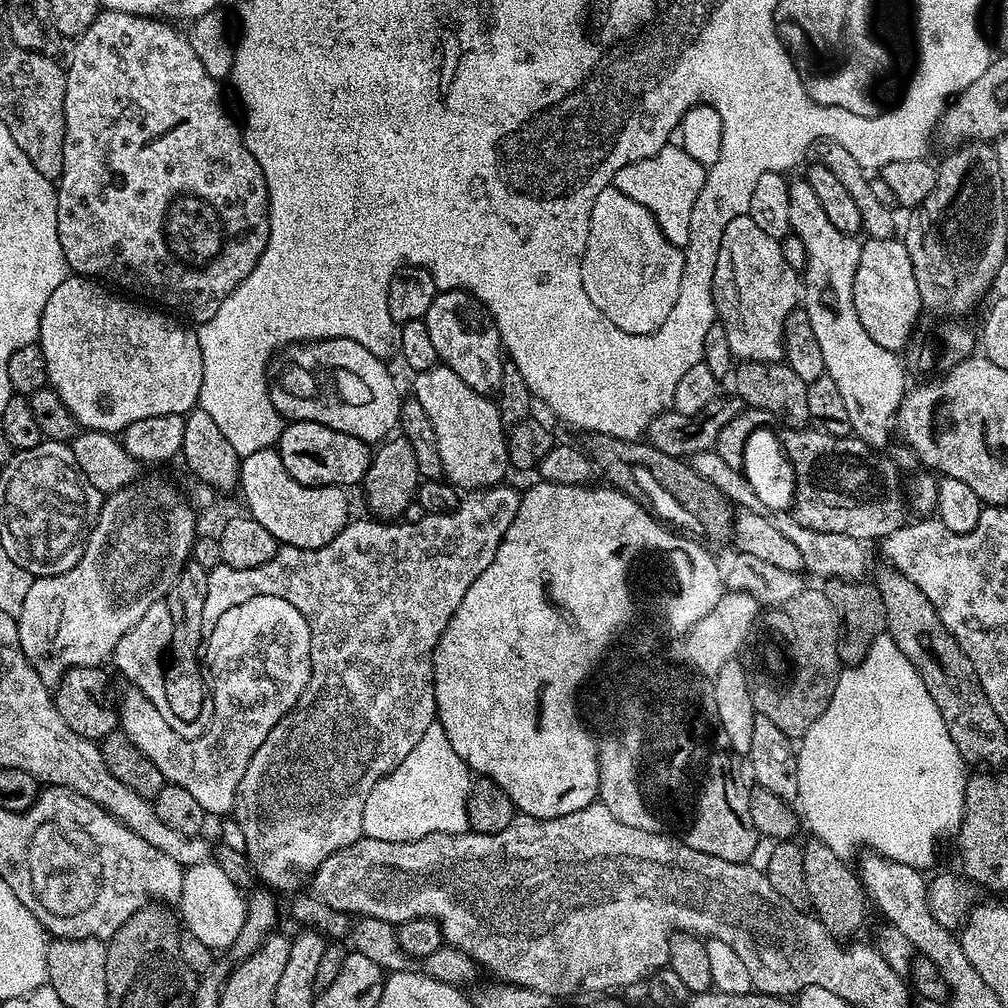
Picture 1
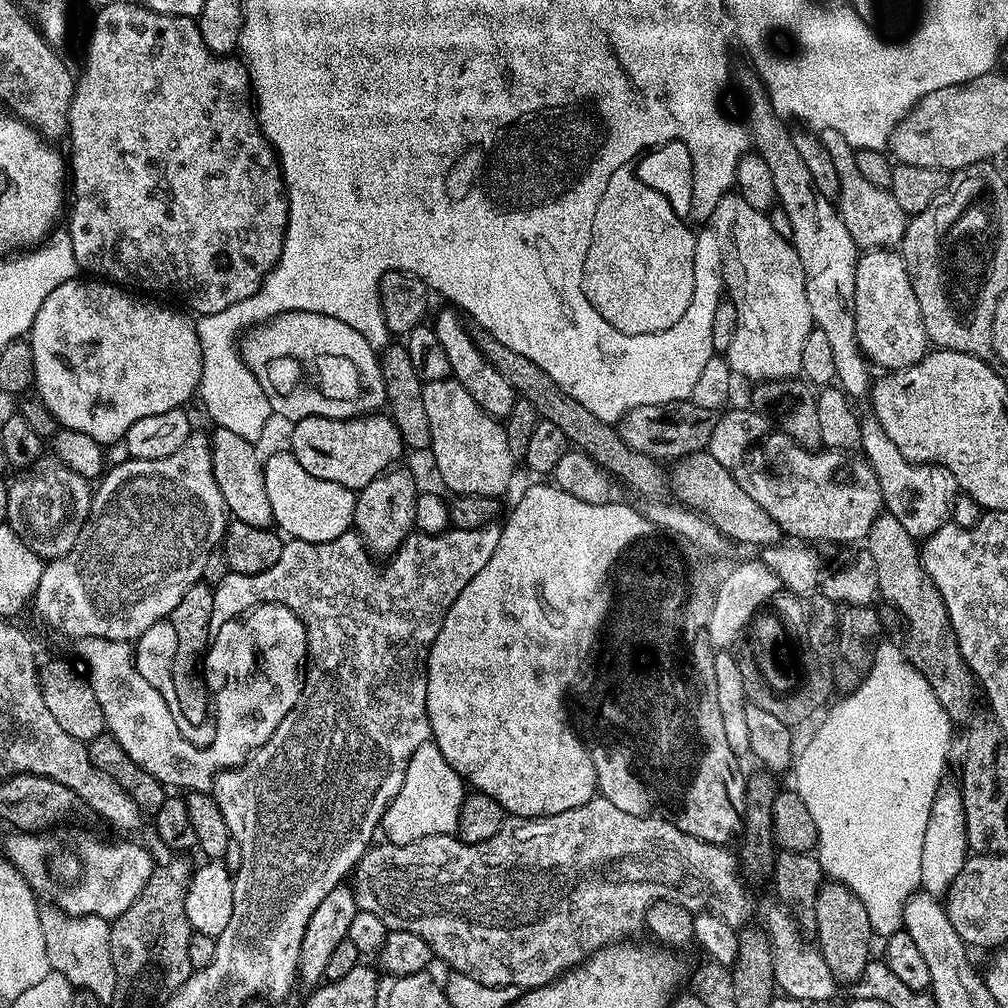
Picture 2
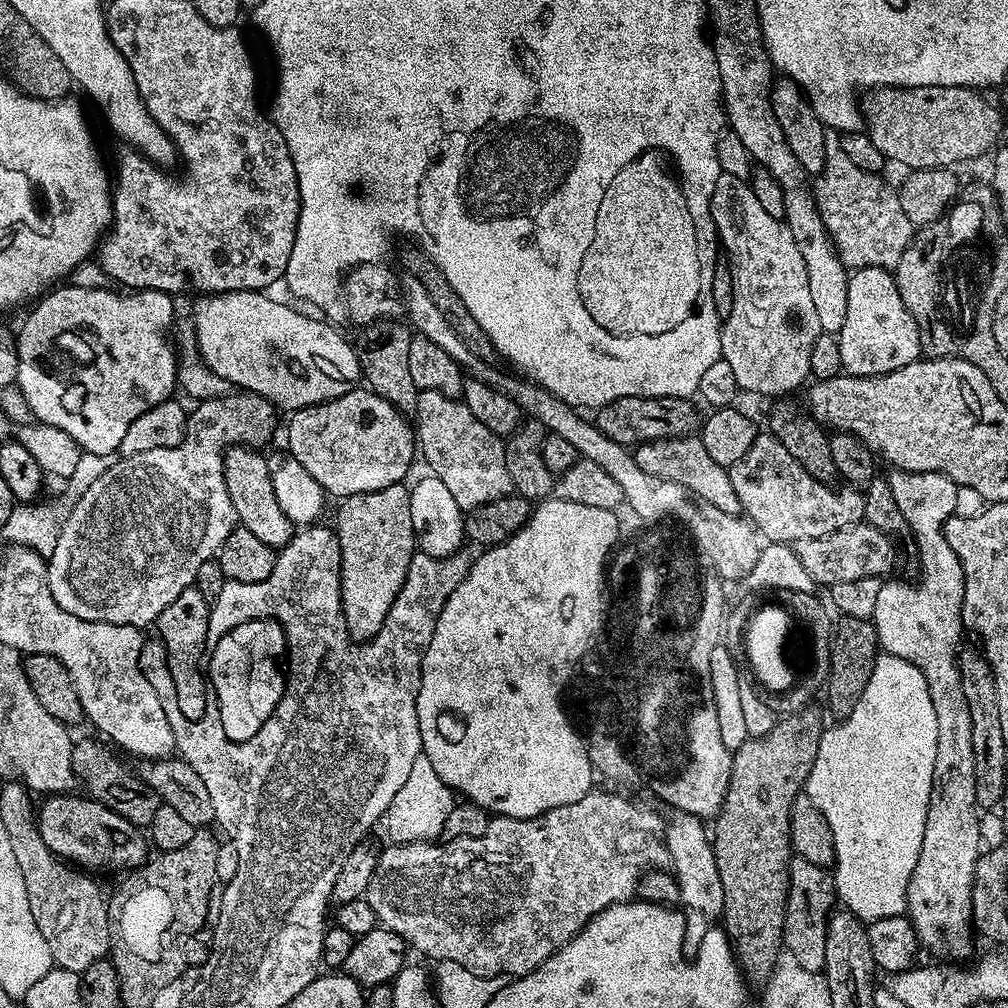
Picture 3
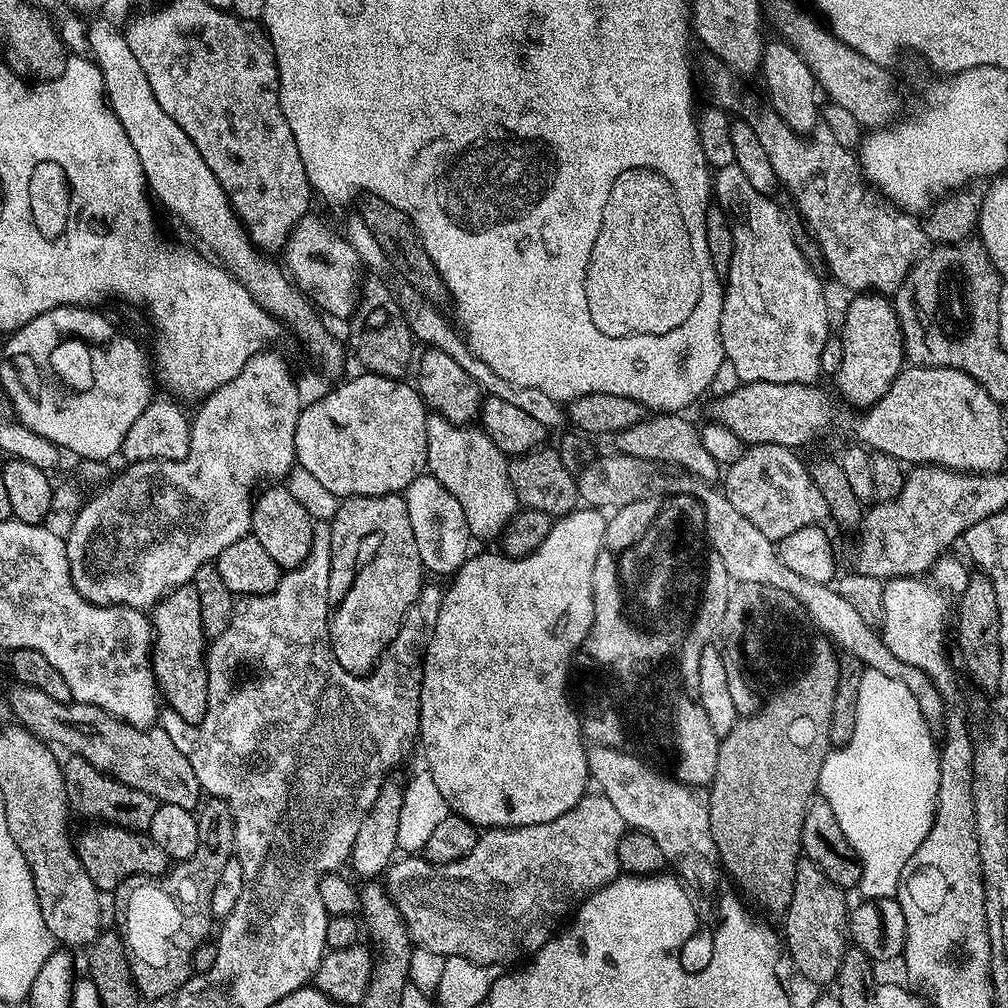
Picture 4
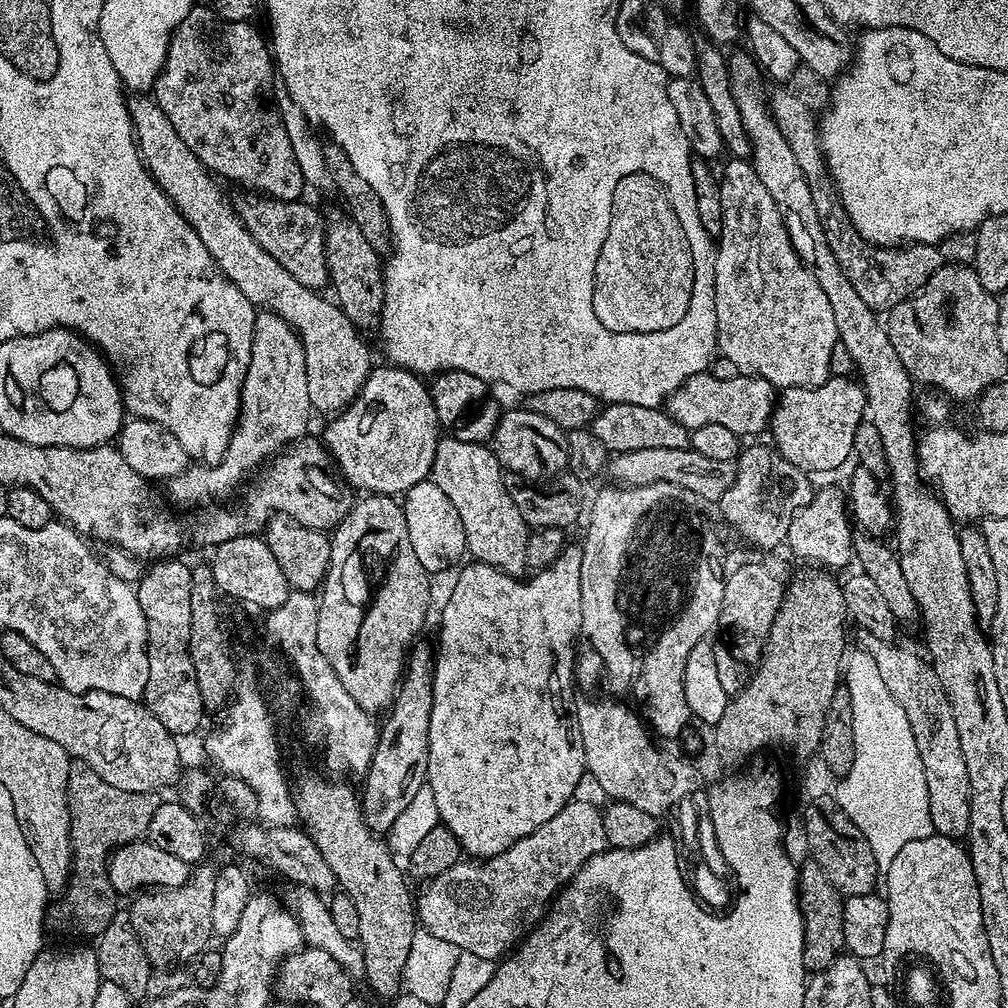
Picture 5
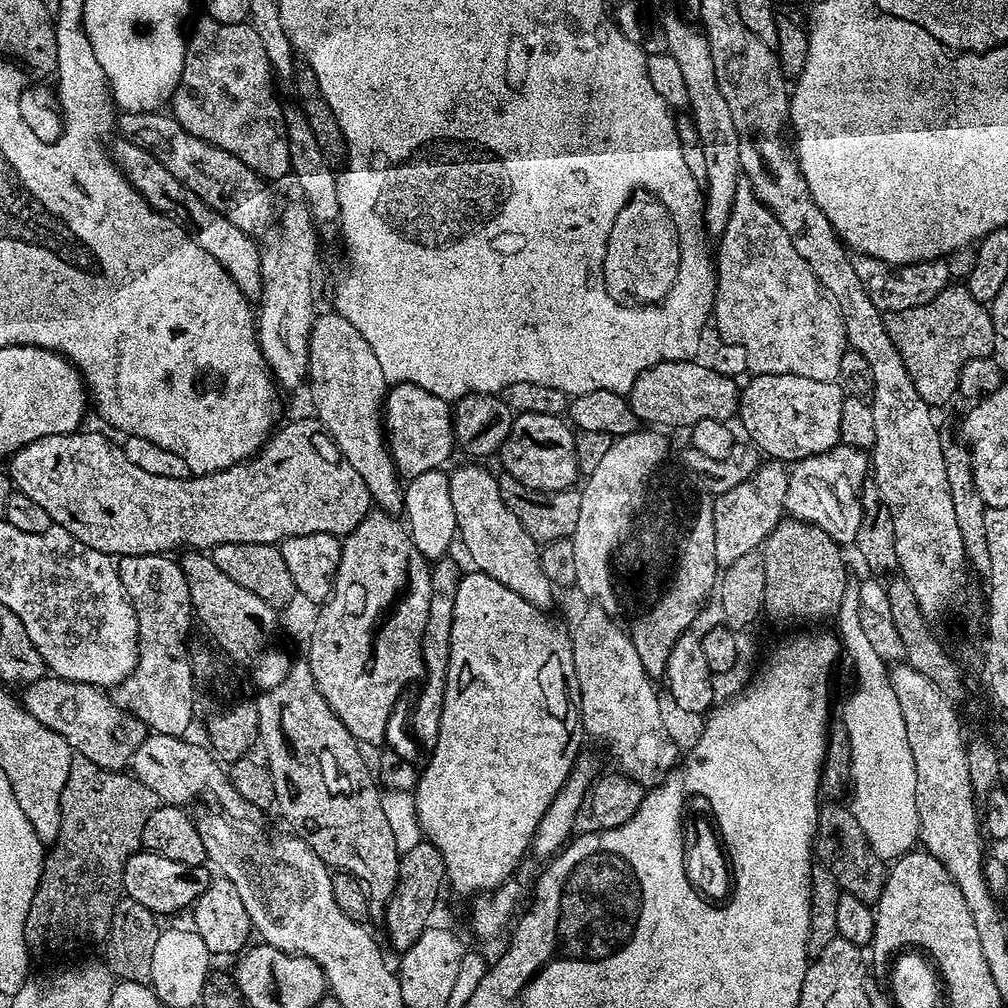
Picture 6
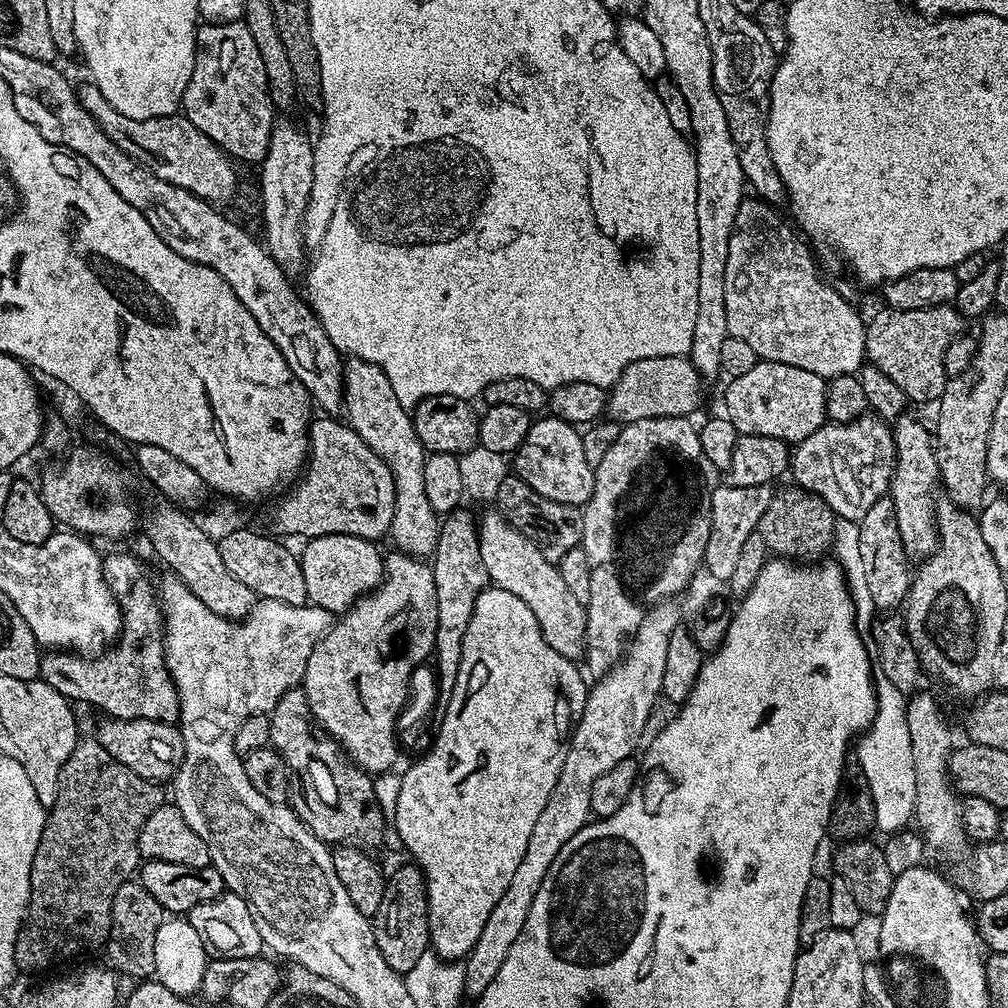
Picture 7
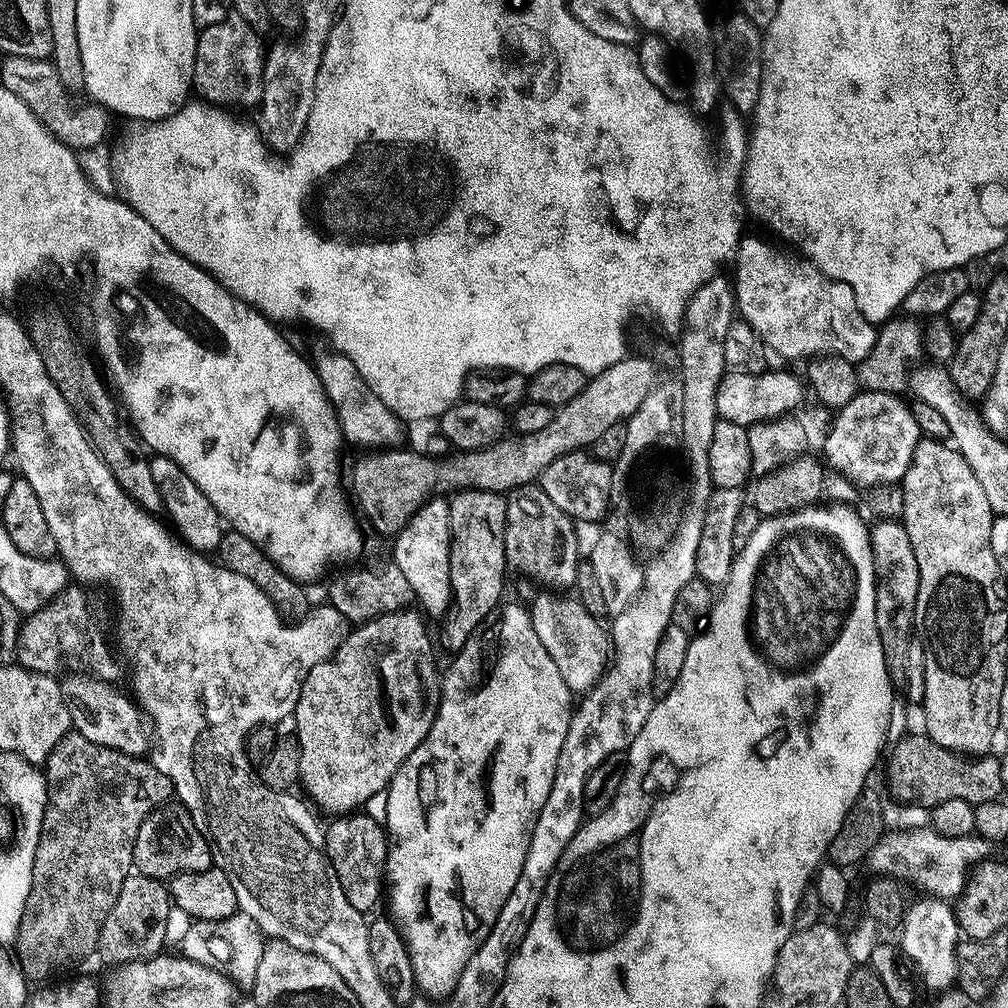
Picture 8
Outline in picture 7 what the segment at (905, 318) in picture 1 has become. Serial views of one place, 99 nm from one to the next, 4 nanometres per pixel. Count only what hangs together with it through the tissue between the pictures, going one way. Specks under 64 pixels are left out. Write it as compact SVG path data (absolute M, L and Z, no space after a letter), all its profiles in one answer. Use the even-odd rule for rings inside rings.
M757 359L756 364L746 370L746 374L738 374L727 381L724 388L723 415L736 427L739 435L760 435L762 439L784 440L789 446L801 444L814 430L818 430L828 420L826 414L825 377L810 374L810 370L802 370L798 366L786 366L782 362Z

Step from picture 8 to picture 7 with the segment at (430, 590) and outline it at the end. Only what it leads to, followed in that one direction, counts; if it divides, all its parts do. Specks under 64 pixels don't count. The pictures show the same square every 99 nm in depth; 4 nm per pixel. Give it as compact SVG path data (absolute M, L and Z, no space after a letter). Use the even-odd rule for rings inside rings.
M355 358L349 359L345 363L342 412L346 417L348 427L353 428L358 434L358 438L362 438L362 442L366 442L366 446L370 446L370 450L374 450L374 454L378 454L378 458L390 468L390 474L394 482L394 522L390 533L390 540L396 543L393 545L408 556L431 557L436 547L436 539L440 533L441 517L426 498L423 482L423 466L426 453L420 440L416 437L409 409L404 408L402 402L398 402L398 398L394 398L392 383L386 378L386 374L381 368L365 360Z

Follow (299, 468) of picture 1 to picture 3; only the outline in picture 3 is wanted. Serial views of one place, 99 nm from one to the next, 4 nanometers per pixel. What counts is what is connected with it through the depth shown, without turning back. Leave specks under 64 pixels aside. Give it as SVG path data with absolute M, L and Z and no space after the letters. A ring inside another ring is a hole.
M357 386L342 398L334 398L328 404L311 404L308 408L298 408L288 420L287 451L292 453L302 466L306 466L310 478L324 488L329 497L343 498L382 490L386 486L405 483L412 468L412 459L418 456L418 441L409 417L399 412L395 406L378 393L364 386Z

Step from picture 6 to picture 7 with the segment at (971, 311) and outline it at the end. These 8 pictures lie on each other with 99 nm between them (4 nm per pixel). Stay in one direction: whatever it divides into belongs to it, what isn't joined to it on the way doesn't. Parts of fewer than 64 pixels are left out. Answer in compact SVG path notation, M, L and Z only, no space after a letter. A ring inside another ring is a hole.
M939 304L922 310L898 310L887 306L881 309L881 312L873 314L872 320L870 316L864 329L864 355L867 363L878 366L878 370L882 370L890 382L895 382L898 390L902 390L902 394L906 394L913 405L939 401L946 382L950 379L944 365L946 350L950 342L954 342L965 331L965 318L952 304Z

